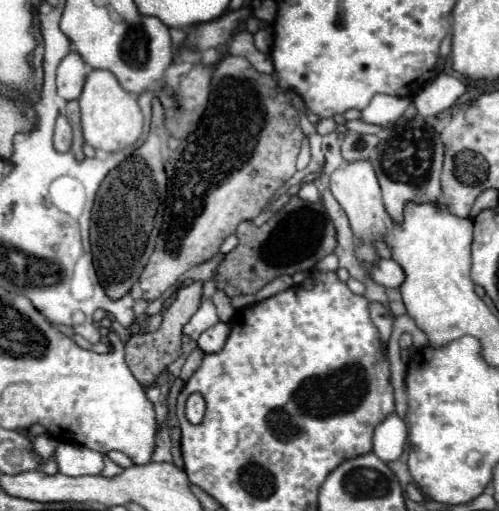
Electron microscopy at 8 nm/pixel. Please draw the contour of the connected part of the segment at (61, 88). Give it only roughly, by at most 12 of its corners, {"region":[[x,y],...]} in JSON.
{"region":[[78,53],[58,65],[58,95],[78,99],[88,65]]}

